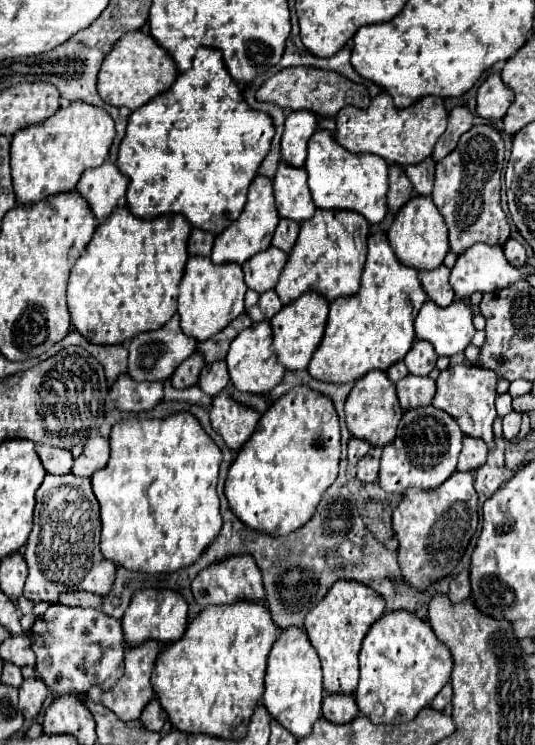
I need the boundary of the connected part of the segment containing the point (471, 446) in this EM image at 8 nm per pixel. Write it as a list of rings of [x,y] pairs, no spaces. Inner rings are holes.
[[[466,437],[458,459],[458,471],[476,471],[486,463],[486,455],[488,455],[488,447],[482,439]]]

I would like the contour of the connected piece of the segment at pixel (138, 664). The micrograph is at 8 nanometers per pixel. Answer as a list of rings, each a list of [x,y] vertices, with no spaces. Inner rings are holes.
[[[148,641],[148,643],[144,643],[142,647],[136,647],[136,649],[126,649],[126,673],[116,683],[116,689],[104,693],[102,689],[92,687],[88,691],[88,697],[94,703],[100,703],[100,705],[108,707],[110,711],[114,711],[118,715],[118,719],[124,721],[124,723],[138,719],[142,709],[146,707],[146,703],[150,703],[150,699],[154,699],[154,691],[152,691],[152,685],[150,685],[150,673],[154,669],[158,653],[160,653],[160,647],[158,647],[156,641]]]

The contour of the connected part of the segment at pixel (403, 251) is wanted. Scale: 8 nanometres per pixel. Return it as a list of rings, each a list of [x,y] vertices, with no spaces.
[[[422,195],[412,197],[410,203],[406,203],[402,207],[402,211],[398,211],[392,227],[388,229],[388,241],[392,243],[390,247],[394,249],[398,261],[404,263],[406,267],[414,267],[418,271],[436,269],[438,265],[442,265],[446,253],[450,251],[446,223],[444,223],[442,215],[438,213],[436,205],[432,203],[432,199],[422,197]]]

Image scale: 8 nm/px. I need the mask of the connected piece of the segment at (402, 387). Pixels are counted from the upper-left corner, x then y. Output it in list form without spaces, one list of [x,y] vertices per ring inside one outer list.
[[[408,375],[408,377],[404,377],[396,385],[396,391],[398,391],[400,407],[404,411],[408,411],[408,409],[414,409],[414,407],[430,405],[432,403],[432,397],[436,393],[436,385],[434,385],[434,381],[430,377]]]

